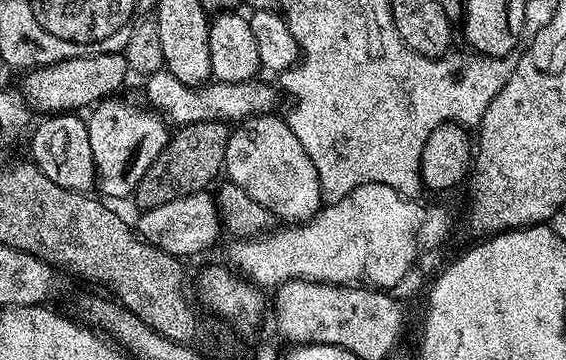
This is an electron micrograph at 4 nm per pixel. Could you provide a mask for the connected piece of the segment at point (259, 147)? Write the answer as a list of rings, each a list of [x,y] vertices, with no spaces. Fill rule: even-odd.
[[[260,116],[230,138],[225,173],[231,176],[230,184],[241,187],[249,199],[257,199],[272,218],[280,217],[283,223],[307,223],[318,217],[325,205],[321,179],[297,135],[286,120],[275,116]]]

